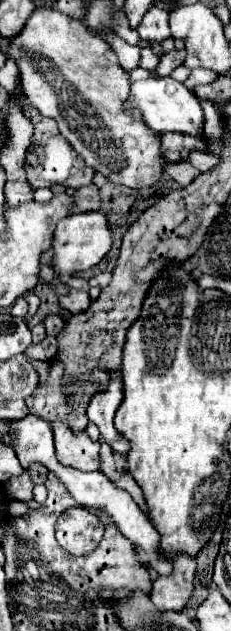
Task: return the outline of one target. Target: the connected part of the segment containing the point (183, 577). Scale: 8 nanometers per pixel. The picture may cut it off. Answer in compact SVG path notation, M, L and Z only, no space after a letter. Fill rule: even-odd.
M177 554L173 558L173 574L171 576L157 576L151 588L151 602L159 612L181 612L191 596L193 590L193 576L195 576L195 558Z

